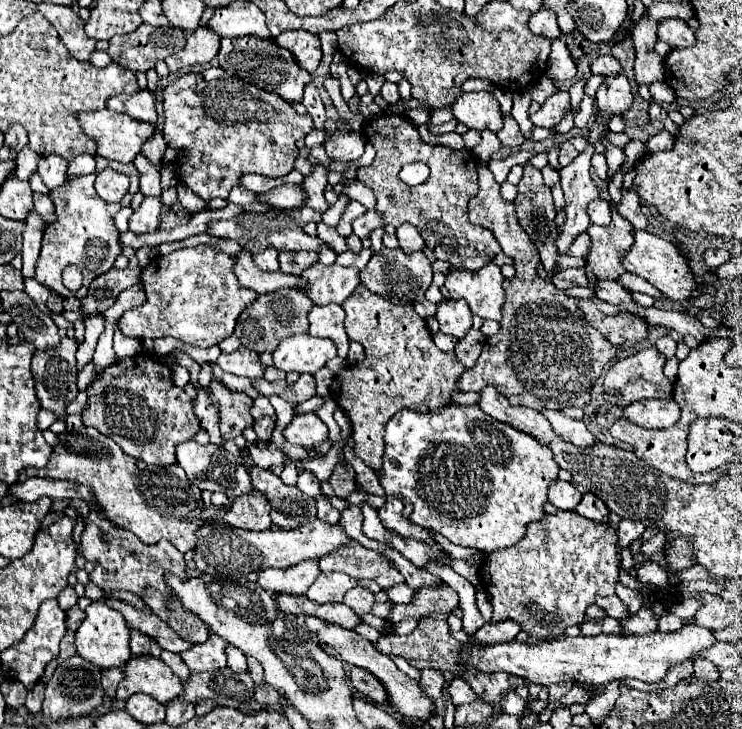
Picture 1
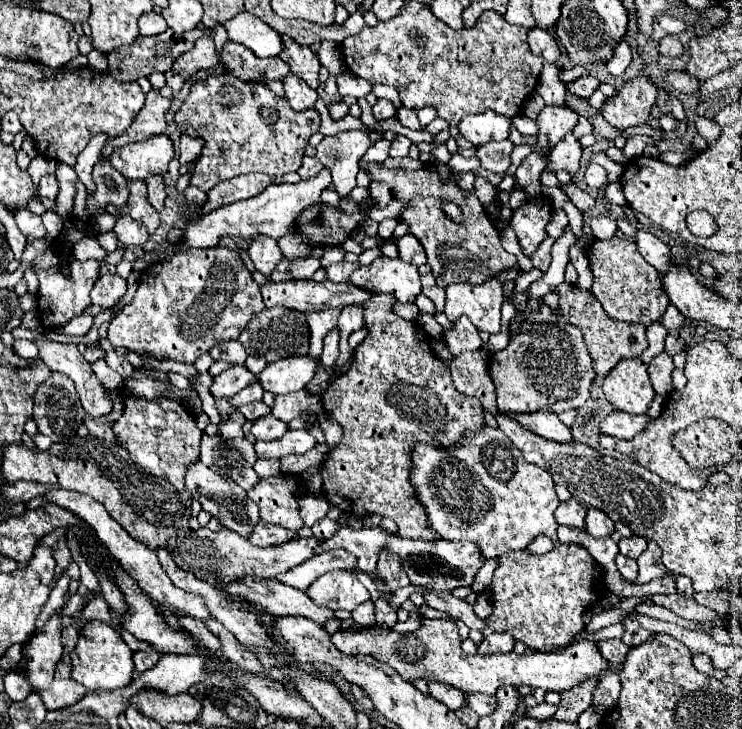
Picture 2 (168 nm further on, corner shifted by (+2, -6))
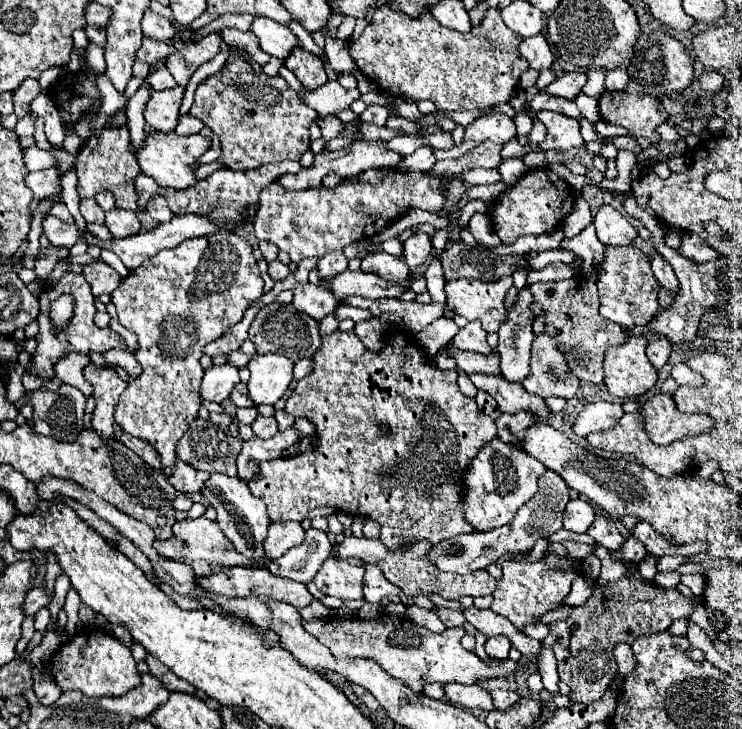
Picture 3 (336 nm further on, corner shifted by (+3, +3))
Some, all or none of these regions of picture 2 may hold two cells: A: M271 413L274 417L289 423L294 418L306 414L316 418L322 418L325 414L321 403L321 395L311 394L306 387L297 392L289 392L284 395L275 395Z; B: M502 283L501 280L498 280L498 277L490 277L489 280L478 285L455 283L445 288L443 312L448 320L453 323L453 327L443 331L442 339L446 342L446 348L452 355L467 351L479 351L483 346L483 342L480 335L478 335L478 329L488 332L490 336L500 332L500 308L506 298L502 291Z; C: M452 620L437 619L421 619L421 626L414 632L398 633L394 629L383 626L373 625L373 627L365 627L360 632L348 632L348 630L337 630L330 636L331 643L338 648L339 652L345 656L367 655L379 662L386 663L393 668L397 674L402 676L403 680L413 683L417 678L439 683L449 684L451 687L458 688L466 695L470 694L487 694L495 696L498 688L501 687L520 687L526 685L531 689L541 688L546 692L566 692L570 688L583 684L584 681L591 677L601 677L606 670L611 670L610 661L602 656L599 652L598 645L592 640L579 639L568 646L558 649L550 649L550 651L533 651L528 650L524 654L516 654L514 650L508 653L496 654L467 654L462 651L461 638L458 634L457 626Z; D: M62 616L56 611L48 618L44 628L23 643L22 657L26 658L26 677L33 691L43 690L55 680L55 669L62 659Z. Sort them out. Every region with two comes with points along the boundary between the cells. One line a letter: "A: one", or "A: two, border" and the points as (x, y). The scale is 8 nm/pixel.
A: one
B: two, border (452, 322), (463, 314), (477, 329)
C: one
D: one

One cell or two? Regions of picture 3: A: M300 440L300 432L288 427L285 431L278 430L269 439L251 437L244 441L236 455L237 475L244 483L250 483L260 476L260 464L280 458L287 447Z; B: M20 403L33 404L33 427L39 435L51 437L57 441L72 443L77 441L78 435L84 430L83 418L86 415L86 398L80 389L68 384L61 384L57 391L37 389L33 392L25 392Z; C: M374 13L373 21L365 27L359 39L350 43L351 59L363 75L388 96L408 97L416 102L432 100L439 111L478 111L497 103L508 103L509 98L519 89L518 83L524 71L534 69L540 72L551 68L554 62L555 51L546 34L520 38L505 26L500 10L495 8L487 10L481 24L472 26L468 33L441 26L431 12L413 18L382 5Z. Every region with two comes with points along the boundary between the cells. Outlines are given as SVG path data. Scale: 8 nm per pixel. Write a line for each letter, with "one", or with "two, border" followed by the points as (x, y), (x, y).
A: one
B: one
C: two, border (523, 39), (518, 45), (518, 52), (529, 68)

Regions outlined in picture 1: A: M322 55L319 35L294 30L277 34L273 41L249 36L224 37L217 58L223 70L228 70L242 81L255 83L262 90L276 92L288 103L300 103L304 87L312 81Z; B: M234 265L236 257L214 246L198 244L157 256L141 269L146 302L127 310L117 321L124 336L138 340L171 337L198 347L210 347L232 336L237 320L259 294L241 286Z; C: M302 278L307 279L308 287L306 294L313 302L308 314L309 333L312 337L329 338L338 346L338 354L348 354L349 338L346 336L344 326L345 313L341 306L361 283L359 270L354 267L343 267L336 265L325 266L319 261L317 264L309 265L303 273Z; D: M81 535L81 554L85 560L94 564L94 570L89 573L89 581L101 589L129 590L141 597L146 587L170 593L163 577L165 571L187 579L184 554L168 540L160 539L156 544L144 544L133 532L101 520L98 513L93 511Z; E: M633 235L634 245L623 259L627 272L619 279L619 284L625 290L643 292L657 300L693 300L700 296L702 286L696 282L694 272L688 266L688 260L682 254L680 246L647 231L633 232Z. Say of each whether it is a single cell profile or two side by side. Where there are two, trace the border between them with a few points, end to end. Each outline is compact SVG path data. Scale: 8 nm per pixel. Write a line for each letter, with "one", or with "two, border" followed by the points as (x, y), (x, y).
A: two, border (273, 40), (281, 47), (287, 49), (291, 57), (312, 75)
B: one
C: two, border (313, 305), (330, 302), (340, 305)
D: one
E: two, border (627, 272), (635, 273), (639, 277), (646, 279), (667, 298)

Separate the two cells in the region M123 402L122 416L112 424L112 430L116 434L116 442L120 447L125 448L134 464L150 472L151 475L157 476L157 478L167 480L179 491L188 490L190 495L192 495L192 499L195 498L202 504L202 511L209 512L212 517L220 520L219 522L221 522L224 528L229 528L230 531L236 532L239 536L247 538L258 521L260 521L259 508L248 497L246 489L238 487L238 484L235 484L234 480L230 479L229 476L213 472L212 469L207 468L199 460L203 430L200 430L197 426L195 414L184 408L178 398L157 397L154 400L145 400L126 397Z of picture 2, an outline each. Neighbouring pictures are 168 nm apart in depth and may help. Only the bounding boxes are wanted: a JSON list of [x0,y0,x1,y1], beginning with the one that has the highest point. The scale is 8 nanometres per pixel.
[[112,397,203,491],[184,459,260,538]]

